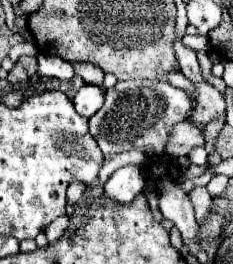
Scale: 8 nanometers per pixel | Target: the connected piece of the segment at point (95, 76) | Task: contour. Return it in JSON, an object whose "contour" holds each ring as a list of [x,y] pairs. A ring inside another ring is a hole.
{"contour":[[[82,62],[82,64],[72,64],[74,66],[74,72],[84,78],[84,82],[96,82],[96,86],[104,88],[102,86],[102,78],[104,78],[104,72],[100,66],[92,66],[90,62]]]}

